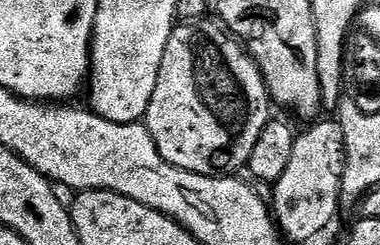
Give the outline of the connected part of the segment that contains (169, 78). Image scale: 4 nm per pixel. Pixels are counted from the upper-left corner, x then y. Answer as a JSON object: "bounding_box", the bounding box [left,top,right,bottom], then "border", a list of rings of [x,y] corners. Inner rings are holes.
{"bounding_box":[144,16,272,175],"border":[[[207,16],[198,22],[175,25],[168,48],[164,48],[164,60],[160,60],[160,76],[156,76],[156,88],[144,119],[146,131],[168,164],[197,174],[233,175],[249,163],[260,132],[272,120],[270,110],[272,99],[260,68],[221,22]]]}

